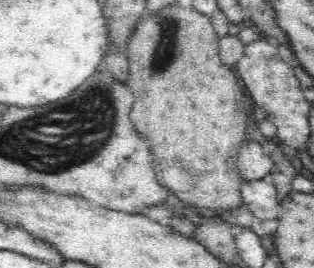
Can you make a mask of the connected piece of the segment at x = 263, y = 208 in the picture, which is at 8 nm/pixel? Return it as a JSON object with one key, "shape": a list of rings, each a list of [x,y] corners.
{"shape":[[[263,179],[242,180],[240,184],[241,201],[260,220],[276,219],[280,215],[280,200],[274,184]]]}

